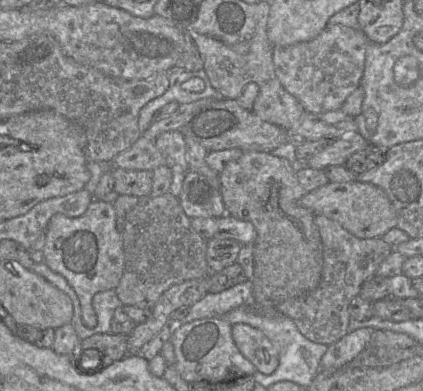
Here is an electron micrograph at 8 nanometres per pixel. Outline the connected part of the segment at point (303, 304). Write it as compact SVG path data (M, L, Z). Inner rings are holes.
M315 215L315 224L323 245L320 283L304 296L277 303L276 309L290 318L308 340L329 346L348 334L351 301L359 296L363 283L376 274L380 264L392 253L393 247L382 238L359 239L323 215Z

